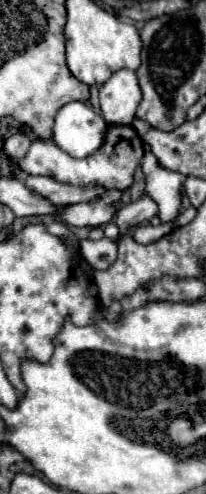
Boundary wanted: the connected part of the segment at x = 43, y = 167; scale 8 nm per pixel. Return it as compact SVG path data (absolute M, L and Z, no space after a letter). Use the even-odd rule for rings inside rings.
M108 125L106 129L106 141L104 145L90 157L86 159L74 159L68 153L64 153L56 143L36 139L30 145L30 151L20 159L20 169L26 171L28 175L46 175L52 177L60 183L66 185L78 185L78 187L88 187L88 185L100 185L104 189L118 189L126 191L134 181L134 171L140 165L140 159L144 155L142 149L142 139L138 133L128 127L128 125Z

